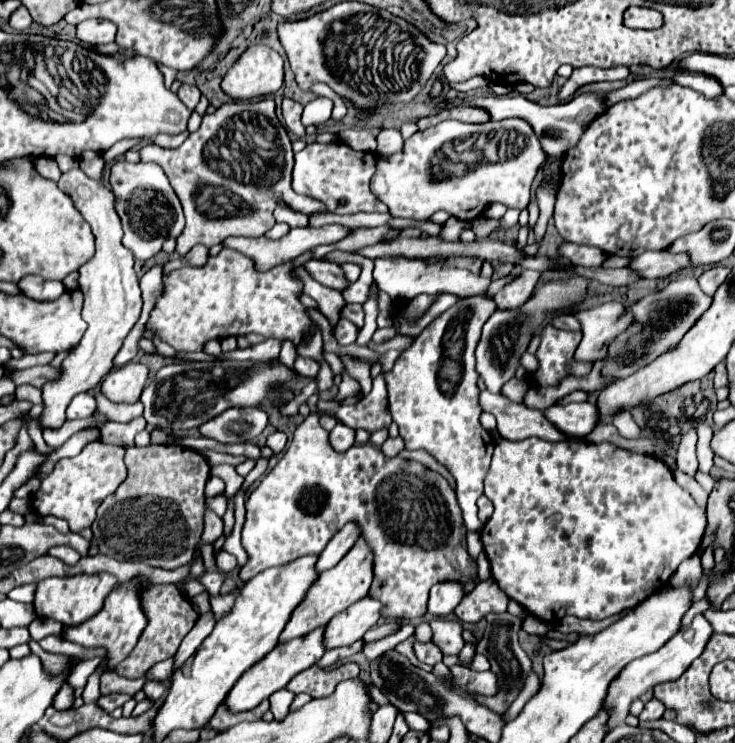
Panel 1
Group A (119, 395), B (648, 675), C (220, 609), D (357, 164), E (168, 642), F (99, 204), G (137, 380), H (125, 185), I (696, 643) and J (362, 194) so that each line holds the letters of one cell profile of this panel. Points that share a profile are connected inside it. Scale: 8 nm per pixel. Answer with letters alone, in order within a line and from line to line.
A G
B I
C
D J
E
F
H

